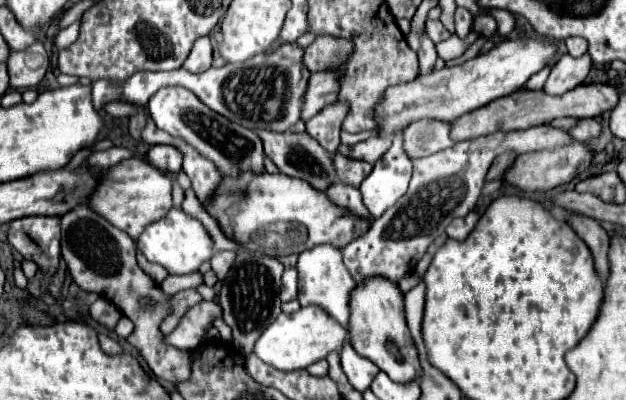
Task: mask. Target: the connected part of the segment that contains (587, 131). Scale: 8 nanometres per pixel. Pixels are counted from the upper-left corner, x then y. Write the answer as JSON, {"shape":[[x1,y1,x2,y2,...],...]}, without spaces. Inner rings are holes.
{"shape":[[584,118,584,120,578,120,578,124,568,130,568,134,578,142,588,142,600,134,600,124,594,118]]}

